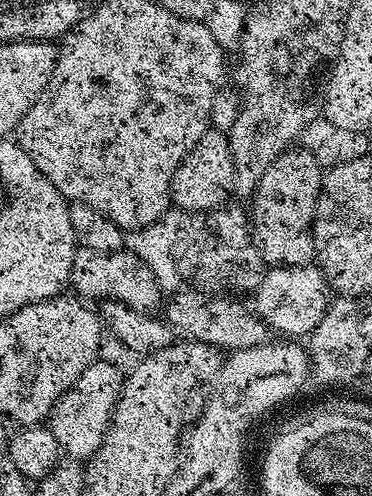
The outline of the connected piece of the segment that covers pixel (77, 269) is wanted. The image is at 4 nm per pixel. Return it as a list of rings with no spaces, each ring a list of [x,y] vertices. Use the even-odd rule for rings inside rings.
[[[77,246],[76,255],[72,261],[72,277],[70,286],[81,299],[92,300],[88,298],[96,298],[95,300],[115,300],[124,302],[131,310],[143,310],[145,312],[156,312],[161,309],[162,291],[158,280],[154,276],[154,272],[150,272],[150,268],[146,268],[146,264],[142,264],[142,260],[138,260],[138,256],[134,256],[127,250],[119,250],[118,252],[94,252],[91,248],[85,246]]]

